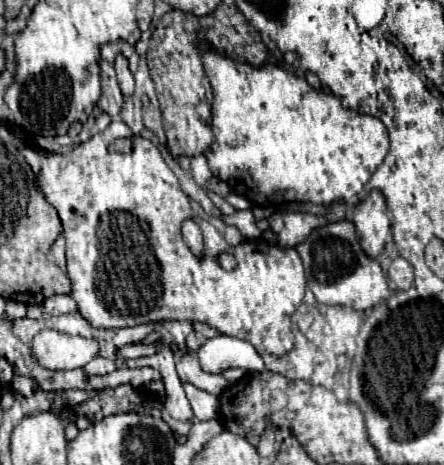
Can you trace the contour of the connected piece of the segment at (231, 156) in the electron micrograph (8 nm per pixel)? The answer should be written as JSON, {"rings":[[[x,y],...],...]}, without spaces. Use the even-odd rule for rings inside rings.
{"rings":[[[206,51],[204,53],[204,67],[206,67],[206,73],[208,73],[212,89],[214,89],[214,103],[212,103],[214,145],[210,145],[210,149],[204,155],[208,159],[208,165],[210,165],[210,171],[214,173],[214,177],[226,181],[234,193],[244,195],[246,199],[250,199],[256,205],[276,205],[276,199],[280,199],[280,201],[310,201],[310,203],[318,203],[318,205],[330,205],[330,203],[354,205],[360,201],[360,193],[362,193],[364,185],[368,183],[368,179],[372,177],[372,173],[376,171],[376,167],[384,161],[384,157],[388,153],[388,133],[386,133],[386,127],[382,125],[382,121],[378,121],[376,117],[370,117],[370,115],[360,115],[350,109],[344,109],[336,95],[316,91],[306,83],[306,79],[286,73],[284,69],[274,67],[274,65],[264,65],[264,67],[256,69],[246,63],[232,61],[228,57],[220,57],[214,51]]]}

